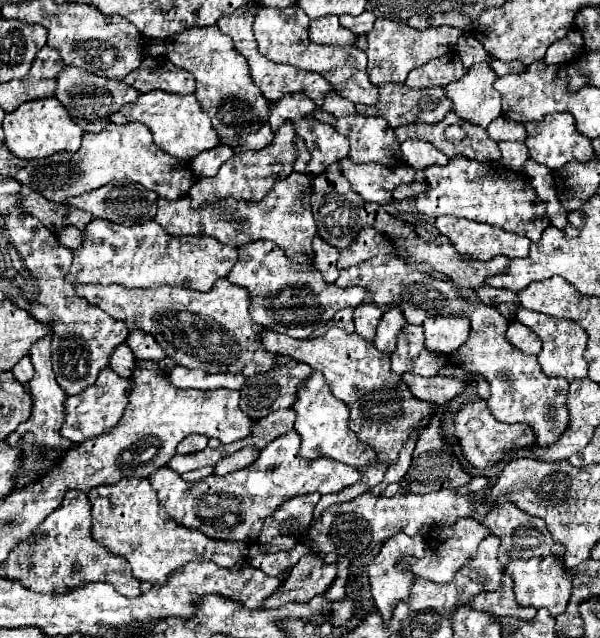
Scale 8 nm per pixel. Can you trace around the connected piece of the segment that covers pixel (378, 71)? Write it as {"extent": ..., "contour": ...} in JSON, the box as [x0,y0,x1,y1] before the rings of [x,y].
{"extent":[367,18,463,86],"contour":[[[377,18],[373,30],[367,34],[367,74],[369,80],[379,86],[385,82],[405,82],[407,74],[423,64],[427,64],[433,58],[441,58],[443,54],[449,54],[451,50],[455,50],[455,42],[459,42],[459,38],[463,36],[463,30],[459,28],[449,28],[449,26],[441,26],[441,28],[427,28],[427,30],[415,30],[411,26],[407,26],[405,22],[393,22],[387,18]]]}

